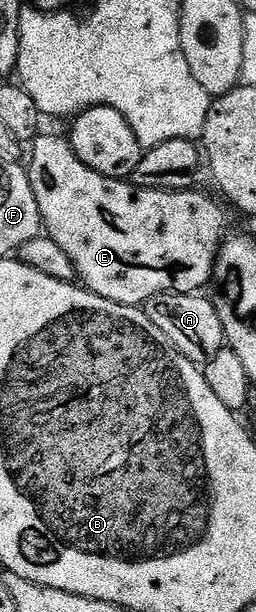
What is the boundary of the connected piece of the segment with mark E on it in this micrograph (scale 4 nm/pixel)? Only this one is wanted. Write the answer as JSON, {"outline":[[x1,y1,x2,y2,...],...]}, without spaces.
{"outline":[[38,135,37,139,32,141,31,147,27,152,29,164,27,171,31,190,35,194,35,202,39,204,39,214,43,225,44,235,49,236,55,241,56,245,67,254,67,258,75,266,80,283,94,292,97,296,107,298,116,304,131,304,134,306,144,305,145,301,153,296,159,296,163,292,184,292,186,294,197,294,202,291,201,288,207,285,213,278,213,264,217,261,217,251,221,248,221,242,227,235,225,229,225,212,209,196,204,196,198,190,186,190,183,192,164,192,163,190,151,190,150,188,135,188,128,179,112,180,106,176,100,176,95,170,91,170,75,154,75,150,70,146,68,139,61,136]]}

